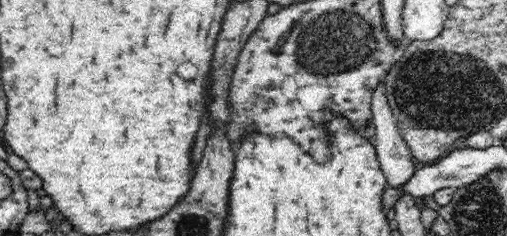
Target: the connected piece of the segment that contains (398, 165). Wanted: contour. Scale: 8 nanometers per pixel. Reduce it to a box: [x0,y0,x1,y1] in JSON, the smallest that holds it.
[372,78,416,191]

